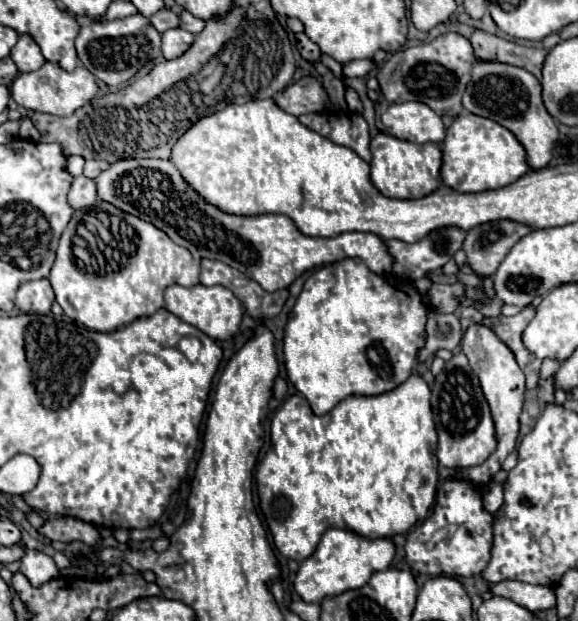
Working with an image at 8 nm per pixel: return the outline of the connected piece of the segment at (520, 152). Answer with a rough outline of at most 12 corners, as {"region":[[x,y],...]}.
{"region":[[467,113],[443,141],[441,179],[461,193],[527,171],[503,125]]}

